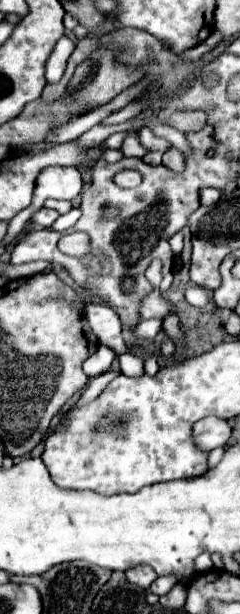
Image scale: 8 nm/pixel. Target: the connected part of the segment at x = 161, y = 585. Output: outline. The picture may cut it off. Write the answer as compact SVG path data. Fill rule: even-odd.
M160 576L152 586L150 586L150 592L162 596L162 594L168 594L176 584L176 578L174 576Z

